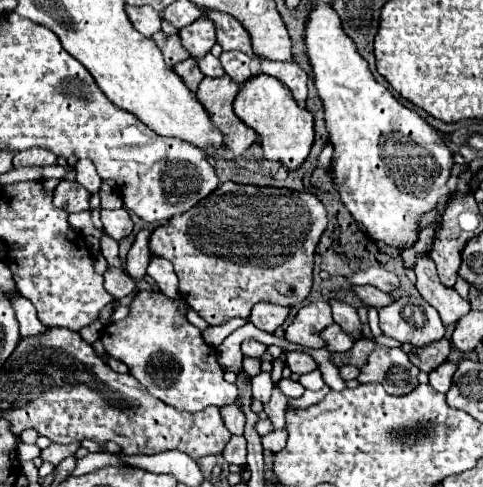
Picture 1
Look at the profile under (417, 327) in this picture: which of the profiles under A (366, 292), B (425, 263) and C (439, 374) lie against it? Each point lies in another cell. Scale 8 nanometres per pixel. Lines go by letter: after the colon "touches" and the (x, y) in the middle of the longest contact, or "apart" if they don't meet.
A: touches (387, 305)
B: touches (434, 308)
C: apart

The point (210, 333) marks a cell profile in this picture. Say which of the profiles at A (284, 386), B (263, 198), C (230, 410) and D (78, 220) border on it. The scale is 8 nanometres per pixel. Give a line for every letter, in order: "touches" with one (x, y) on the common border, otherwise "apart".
A: apart
B: touches (229, 319)
C: apart
D: apart

